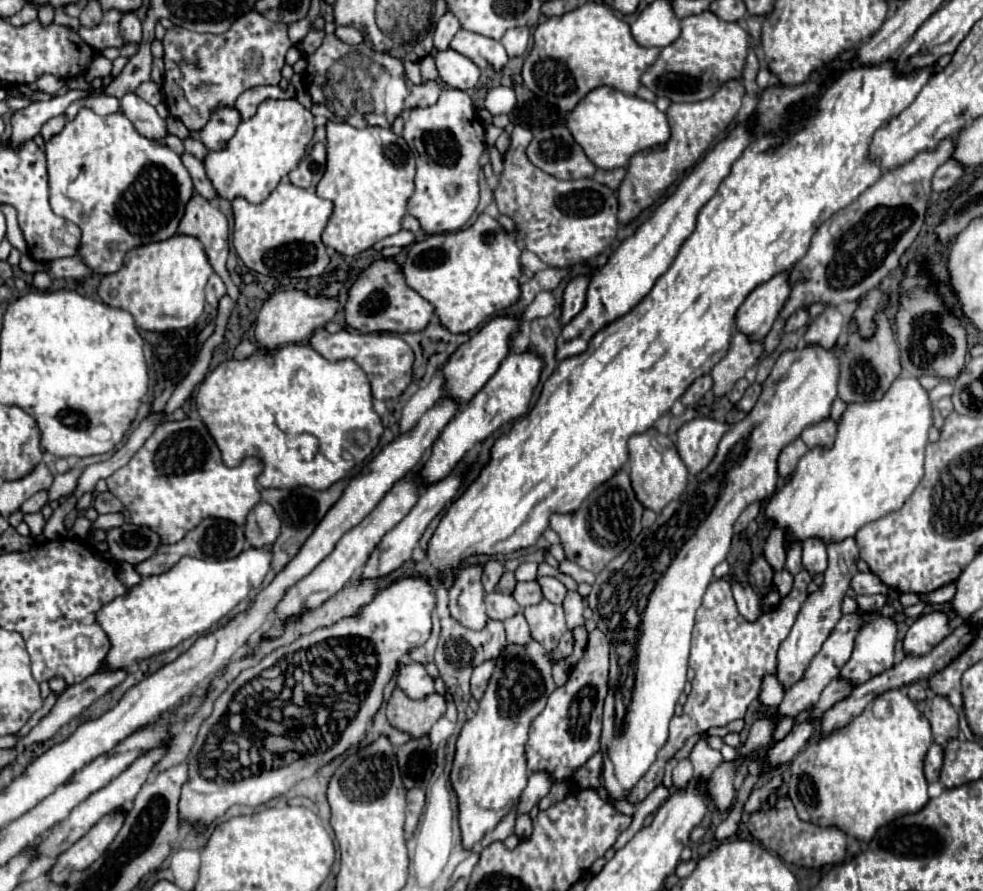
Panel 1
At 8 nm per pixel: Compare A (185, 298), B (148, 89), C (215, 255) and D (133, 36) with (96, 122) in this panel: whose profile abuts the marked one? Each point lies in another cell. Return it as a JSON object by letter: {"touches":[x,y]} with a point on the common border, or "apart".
{"A":{"touches":[155,242]},"B":"apart","C":{"touches":[184,212]},"D":"apart"}

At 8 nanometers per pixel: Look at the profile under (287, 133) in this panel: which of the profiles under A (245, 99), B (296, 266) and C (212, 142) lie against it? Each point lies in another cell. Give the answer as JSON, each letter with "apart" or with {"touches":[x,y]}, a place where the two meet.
{"A":{"touches":[265,100]},"B":{"touches":[263,200]},"C":{"touches":[228,139]}}

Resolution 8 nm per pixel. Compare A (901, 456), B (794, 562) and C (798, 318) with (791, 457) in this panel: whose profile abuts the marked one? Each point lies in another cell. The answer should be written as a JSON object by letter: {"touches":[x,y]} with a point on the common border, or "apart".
{"A":{"touches":[796,465]},"B":"apart","C":"apart"}

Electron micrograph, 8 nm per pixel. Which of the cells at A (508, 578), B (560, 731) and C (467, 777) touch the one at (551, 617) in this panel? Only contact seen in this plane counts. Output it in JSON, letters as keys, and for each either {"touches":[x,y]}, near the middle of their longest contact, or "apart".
{"A":"apart","B":"apart","C":{"touches":[540,644]}}

